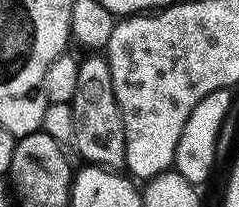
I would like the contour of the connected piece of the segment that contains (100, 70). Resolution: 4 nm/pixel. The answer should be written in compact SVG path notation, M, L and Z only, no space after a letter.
M89 55L79 67L79 91L71 106L73 112L73 141L81 157L89 165L100 165L114 171L125 169L127 163L127 135L119 103L115 99L115 87L111 79L108 56Z

